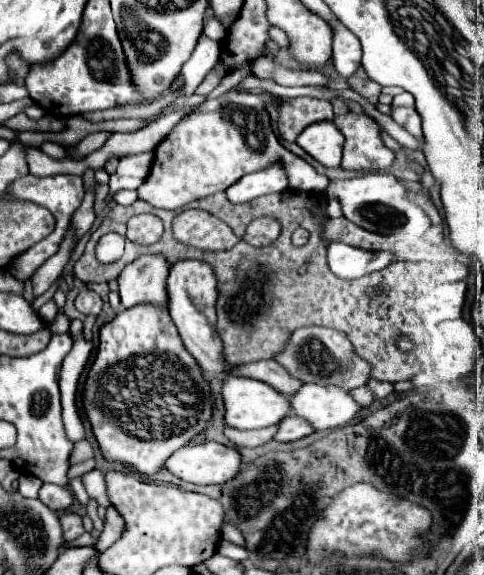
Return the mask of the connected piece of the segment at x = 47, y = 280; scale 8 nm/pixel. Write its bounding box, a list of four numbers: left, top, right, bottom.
[31,233,71,297]

